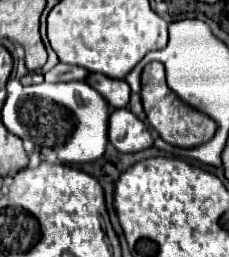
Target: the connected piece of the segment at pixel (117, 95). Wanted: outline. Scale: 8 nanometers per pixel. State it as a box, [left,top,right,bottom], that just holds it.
[85,73,129,109]

